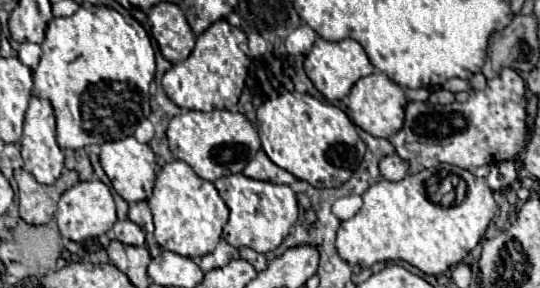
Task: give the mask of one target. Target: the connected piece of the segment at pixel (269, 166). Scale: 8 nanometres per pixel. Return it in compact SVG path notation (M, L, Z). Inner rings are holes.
M260 149L256 153L256 157L248 163L248 167L244 169L244 175L246 177L252 177L252 179L260 179L260 181L270 181L270 183L294 183L296 177L292 173L288 173L286 169L274 165L268 155Z

